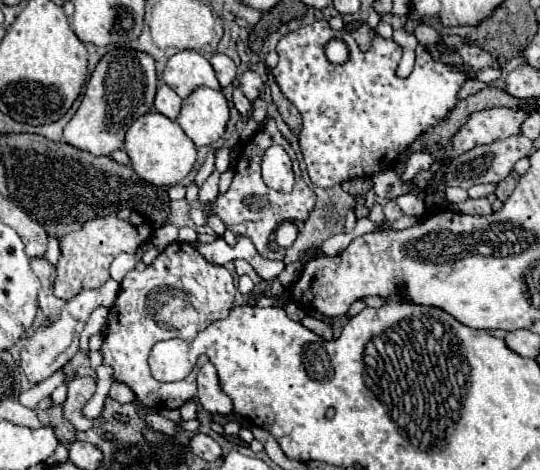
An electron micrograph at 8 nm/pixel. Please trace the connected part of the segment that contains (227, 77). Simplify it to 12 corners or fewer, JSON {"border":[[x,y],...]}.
{"border":[[212,54],[216,70],[222,88],[234,82],[236,66],[224,54]]}

